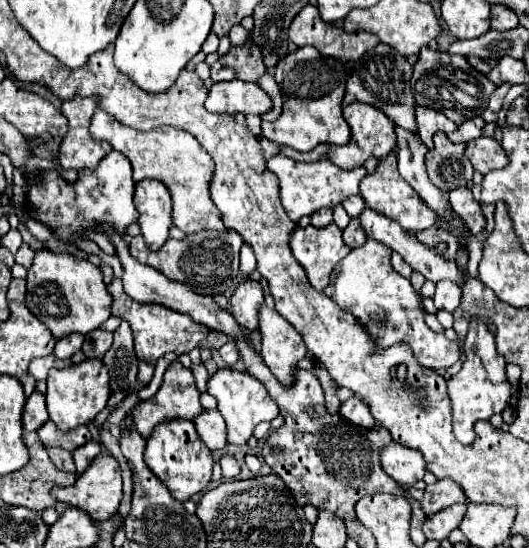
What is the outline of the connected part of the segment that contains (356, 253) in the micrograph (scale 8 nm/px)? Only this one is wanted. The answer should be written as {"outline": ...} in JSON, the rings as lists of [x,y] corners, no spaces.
{"outline":[[[366,239],[358,249],[352,249],[332,271],[326,295],[338,305],[350,311],[376,339],[380,347],[390,347],[396,341],[406,341],[410,345],[420,365],[426,367],[448,367],[460,357],[460,347],[456,341],[448,341],[444,335],[434,333],[424,323],[424,311],[420,307],[420,295],[412,283],[396,273],[390,265],[390,249],[384,243]]]}

